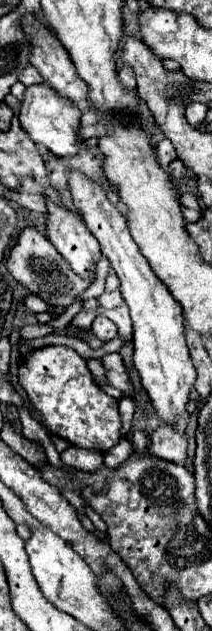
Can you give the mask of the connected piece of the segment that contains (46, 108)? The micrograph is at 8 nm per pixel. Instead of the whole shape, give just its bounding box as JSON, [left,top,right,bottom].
[21,84,81,156]

